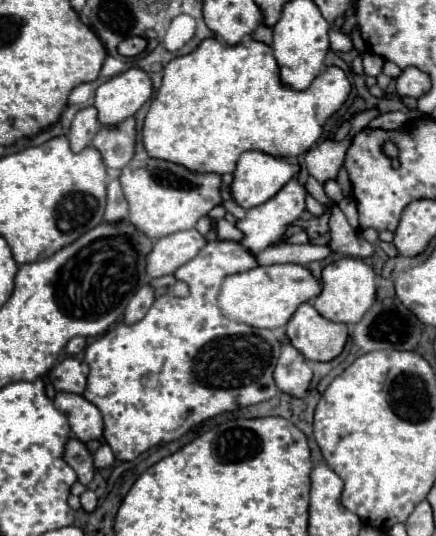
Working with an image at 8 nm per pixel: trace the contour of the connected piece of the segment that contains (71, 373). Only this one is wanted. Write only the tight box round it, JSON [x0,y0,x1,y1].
[50,356,88,394]

